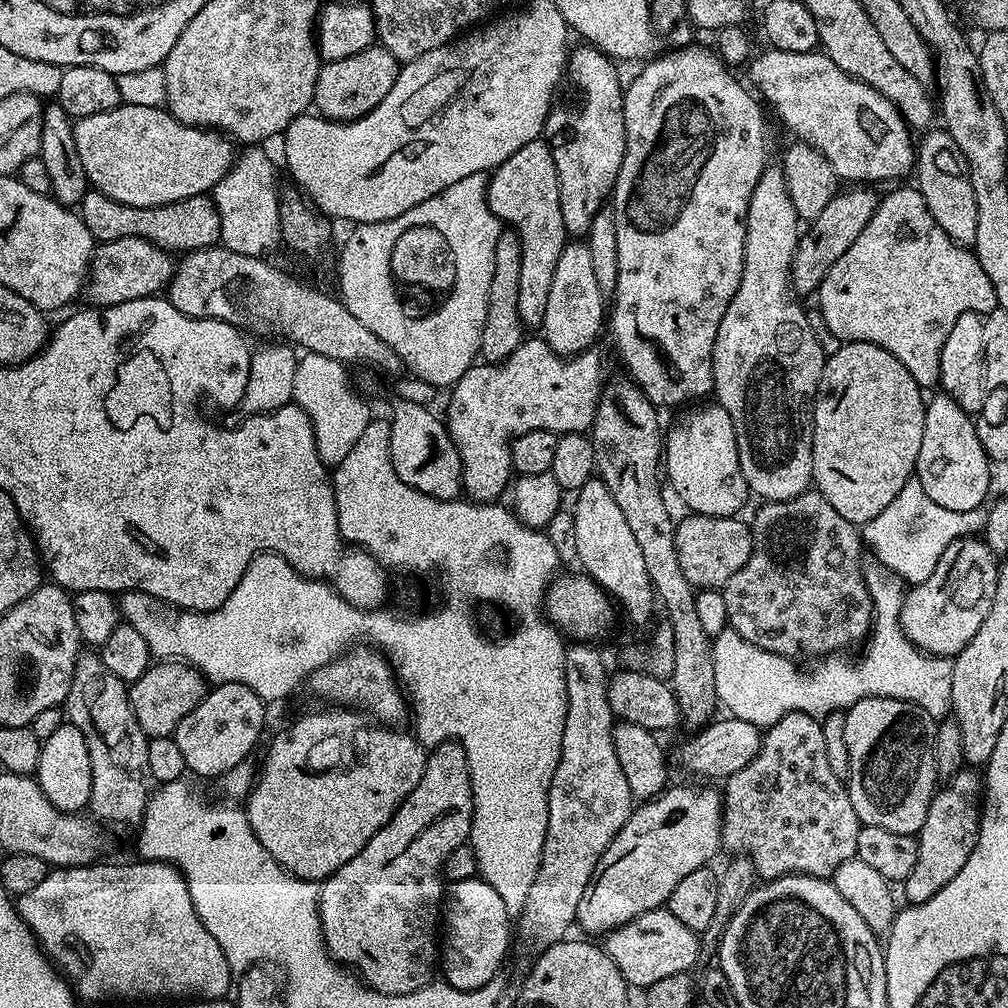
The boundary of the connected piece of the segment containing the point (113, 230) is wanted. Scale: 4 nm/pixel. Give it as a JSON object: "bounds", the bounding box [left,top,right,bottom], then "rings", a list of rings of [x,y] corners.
{"bounds":[78,190,220,254],"rings":[[[89,190],[78,205],[80,217],[90,230],[93,241],[103,242],[114,238],[144,238],[159,248],[173,254],[197,252],[199,248],[211,248],[220,239],[220,219],[211,195],[182,198],[162,206],[126,206],[114,202],[106,194]]]}

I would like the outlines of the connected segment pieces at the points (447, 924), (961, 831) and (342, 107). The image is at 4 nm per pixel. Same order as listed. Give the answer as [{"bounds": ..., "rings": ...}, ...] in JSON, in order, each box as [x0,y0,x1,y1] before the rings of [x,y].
[{"bounds":[438,878,514,992],"rings":[[[479,878],[449,883],[442,901],[442,947],[438,952],[442,972],[444,968],[443,983],[454,986],[459,992],[469,992],[501,975],[508,939],[514,936],[513,925],[511,928],[508,923],[506,905],[494,886]]]},{"bounds":[902,770,982,904],"rings":[[[961,770],[948,778],[943,786],[937,787],[926,822],[922,822],[918,833],[914,870],[910,870],[902,882],[908,904],[924,904],[934,898],[934,894],[938,894],[938,890],[942,890],[942,886],[966,866],[966,858],[970,858],[978,842],[981,815],[982,776],[979,771]]]},{"bounds":[312,46,401,122],"rings":[[[383,46],[358,50],[358,54],[350,54],[350,58],[338,58],[338,62],[321,63],[312,95],[315,111],[324,119],[337,122],[357,120],[370,114],[370,110],[374,110],[374,106],[378,106],[378,102],[390,94],[390,86],[394,86],[401,67],[401,61],[396,60],[394,54],[390,54],[390,50]]]}]

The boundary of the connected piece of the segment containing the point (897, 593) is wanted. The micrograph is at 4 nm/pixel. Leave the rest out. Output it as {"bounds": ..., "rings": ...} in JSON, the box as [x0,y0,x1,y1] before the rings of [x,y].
{"bounds":[711,562,952,730],"rings":[[[875,562],[865,563],[864,569],[864,581],[866,582],[866,590],[870,594],[872,599],[872,631],[867,637],[866,645],[868,644],[868,653],[865,654],[861,660],[847,660],[847,655],[844,654],[829,654],[816,664],[812,668],[812,673],[800,672],[801,665],[795,660],[788,660],[784,656],[779,656],[773,652],[767,652],[762,650],[758,646],[754,646],[750,642],[746,642],[746,638],[742,638],[742,634],[733,632],[731,630],[725,630],[717,634],[717,636],[711,637],[712,641],[712,657],[714,658],[714,690],[716,691],[717,701],[721,705],[724,704],[728,707],[727,715],[729,717],[741,720],[742,722],[750,722],[755,728],[761,730],[767,730],[772,727],[773,724],[777,724],[781,718],[791,712],[801,712],[807,716],[814,716],[817,718],[823,718],[830,712],[839,712],[841,710],[847,710],[851,708],[854,702],[858,702],[862,698],[870,698],[871,696],[881,696],[882,698],[894,698],[895,700],[905,700],[911,704],[917,704],[922,710],[926,710],[926,714],[930,714],[932,719],[939,722],[945,719],[952,711],[952,660],[946,656],[929,656],[926,652],[921,652],[913,646],[906,638],[906,634],[900,629],[900,608],[904,604],[904,598],[906,595],[906,585],[898,574],[894,574],[894,570],[890,570],[886,566]]]}

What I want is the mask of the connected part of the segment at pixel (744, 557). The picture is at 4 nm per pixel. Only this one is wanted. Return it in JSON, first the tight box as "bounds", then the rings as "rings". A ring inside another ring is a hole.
{"bounds":[674,514,752,590],"rings":[[[685,514],[686,516],[678,520],[676,524],[676,533],[674,534],[674,546],[678,552],[678,566],[682,566],[682,574],[686,574],[686,582],[692,584],[696,590],[720,590],[723,589],[724,583],[746,562],[752,553],[752,529],[747,523],[744,524],[740,518],[733,516],[703,516],[697,514]]]}

